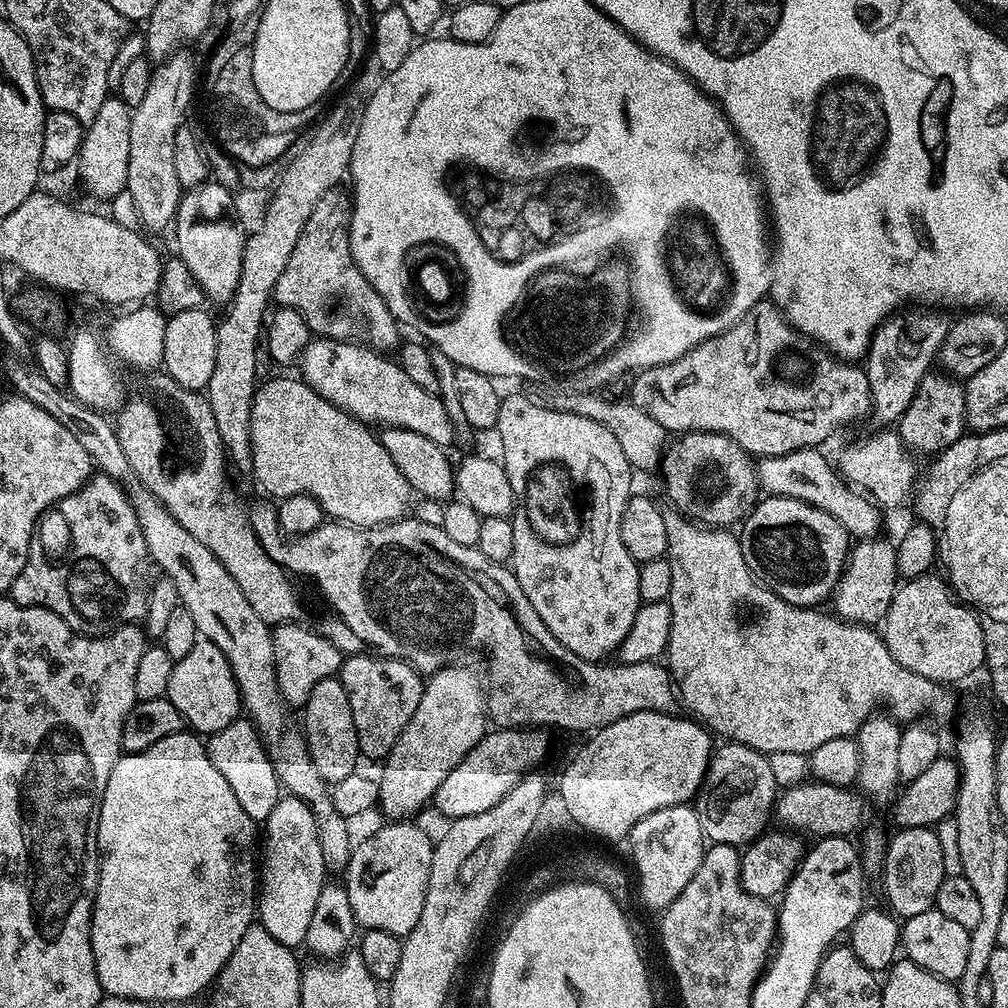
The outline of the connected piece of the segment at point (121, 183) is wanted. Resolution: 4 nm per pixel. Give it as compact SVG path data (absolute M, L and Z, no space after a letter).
M110 98L98 110L98 118L87 125L84 140L80 144L78 165L80 180L92 196L104 202L125 191L128 186L128 167L130 166L130 118L132 113L128 105L118 98Z

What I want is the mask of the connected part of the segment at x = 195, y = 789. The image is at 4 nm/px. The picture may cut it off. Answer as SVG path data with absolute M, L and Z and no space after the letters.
M185 730L170 734L170 738L162 738L162 742L154 742L154 746L141 752L121 755L114 770L110 770L110 782L106 782L100 803L96 849L100 851L100 877L92 903L92 953L101 989L110 996L149 1002L188 1000L204 987L207 989L226 966L234 946L238 946L242 934L253 925L258 912L258 824L246 814L246 810L242 810L234 790L230 790L226 778L222 778L214 762L210 762L205 741L199 735Z

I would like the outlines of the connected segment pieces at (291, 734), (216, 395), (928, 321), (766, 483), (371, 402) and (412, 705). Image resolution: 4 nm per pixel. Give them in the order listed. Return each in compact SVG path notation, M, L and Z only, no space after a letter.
M12 362L8 368L8 380L16 387L13 388L15 395L34 402L46 410L46 414L53 415L58 418L58 422L65 424L70 434L78 438L82 450L91 454L93 465L128 493L138 524L142 526L142 536L146 538L151 563L156 563L162 570L160 572L177 587L179 603L190 610L190 618L194 618L197 633L203 639L214 642L214 646L226 654L240 691L243 711L260 734L260 741L268 751L281 789L310 806L318 826L318 843L322 849L324 867L329 873L343 873L354 847L352 832L348 829L350 820L334 806L330 786L315 769L314 758L310 758L304 729L297 717L295 720L288 713L291 712L290 706L278 690L272 628L262 618L258 618L258 614L254 614L254 606L246 602L246 594L238 590L238 582L230 578L226 566L222 566L222 562L218 562L218 558L214 558L209 548L202 546L202 542L198 542L190 530L181 526L168 513L162 501L136 477L130 466L130 458L126 458L126 450L122 450L116 425L105 413L80 403L63 387L50 382L50 378L46 378L46 374L39 372L31 363Z
M340 104L332 113L328 112L319 124L316 137L289 162L288 169L281 174L280 185L276 193L271 193L260 228L245 239L238 290L226 305L228 313L219 317L216 325L214 374L210 374L206 399L231 467L244 474L252 471L250 410L258 387L256 355L262 352L262 329L270 312L268 303L273 303L278 278L282 278L282 270L286 270L286 262L290 262L290 253L302 235L306 218L310 218L314 206L318 206L318 198L322 198L326 190L337 187L340 179L343 176L345 179L349 171L358 127L357 109Z
M901 310L888 317L880 329L872 336L872 345L868 348L866 357L866 371L870 382L870 394L872 395L871 415L876 416L877 425L892 426L900 419L900 415L910 406L922 378L929 375L931 364L937 363L940 347L948 333L949 317L940 310Z
M816 448L794 450L785 456L766 456L756 464L759 487L770 496L785 496L826 510L857 541L875 537L880 528L881 509L867 496L848 487L839 471Z
M312 338L299 358L299 368L299 375L305 384L309 384L319 396L326 398L326 402L348 412L355 420L363 420L369 426L414 430L414 434L422 434L422 438L430 438L430 442L441 446L453 443L454 429L437 393L422 390L422 386L416 385L406 375L406 370L402 370L400 363L387 355L373 352L371 348L355 342Z
M352 654L341 663L338 678L350 698L350 714L354 714L354 730L358 734L361 757L376 762L390 754L394 742L406 730L406 722L414 718L418 702L422 702L425 677L405 660L391 660L389 656Z

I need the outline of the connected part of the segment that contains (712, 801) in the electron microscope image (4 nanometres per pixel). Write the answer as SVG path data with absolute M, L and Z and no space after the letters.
M745 744L721 745L713 751L700 791L694 797L698 826L712 844L747 846L769 827L768 816L770 820L778 799L774 773L765 753Z

